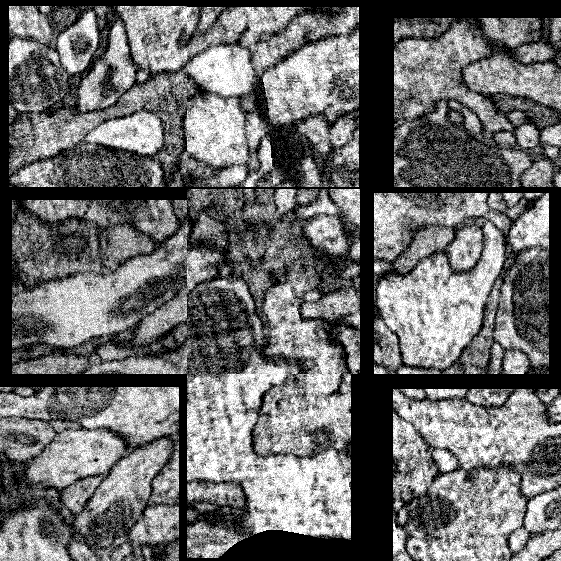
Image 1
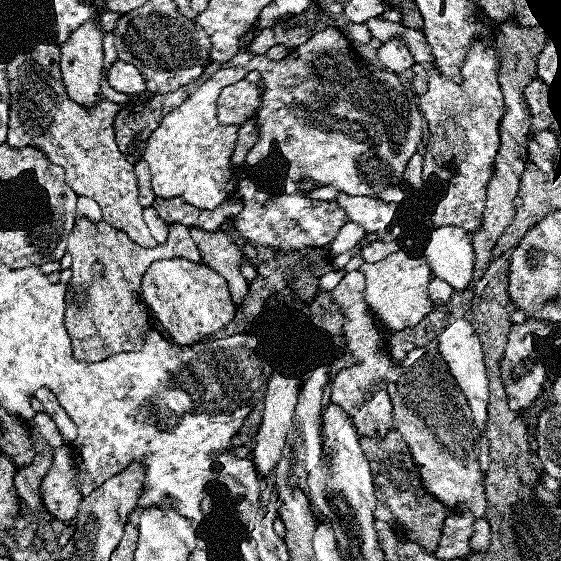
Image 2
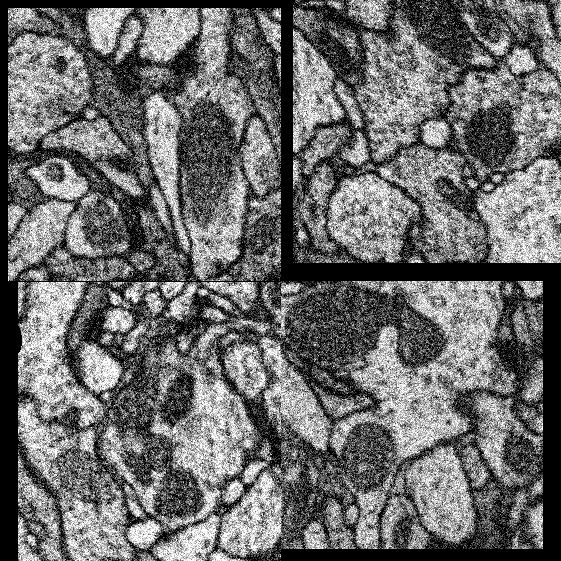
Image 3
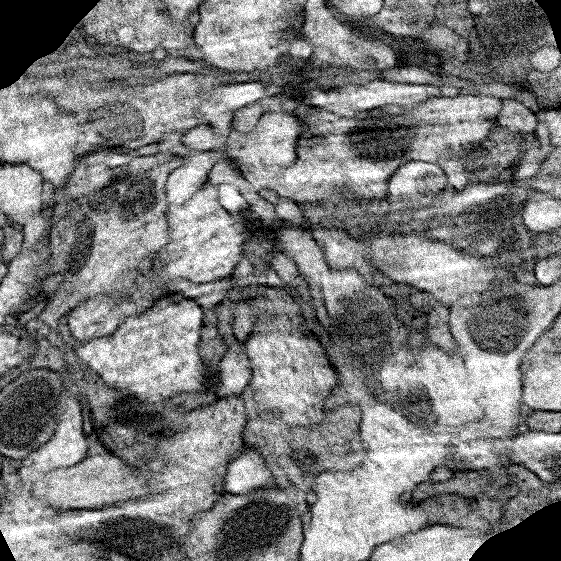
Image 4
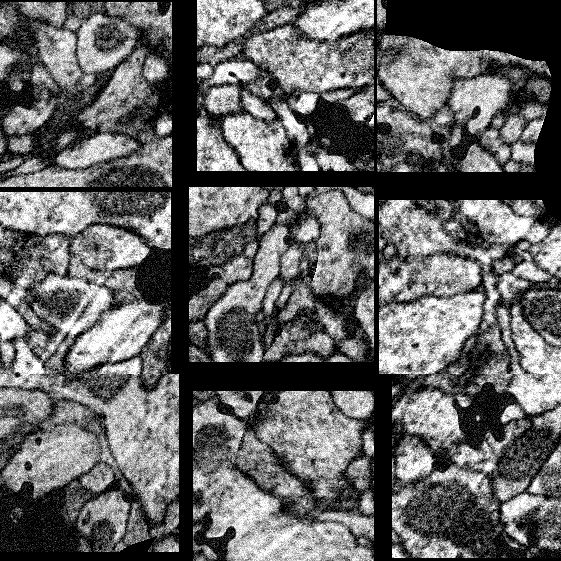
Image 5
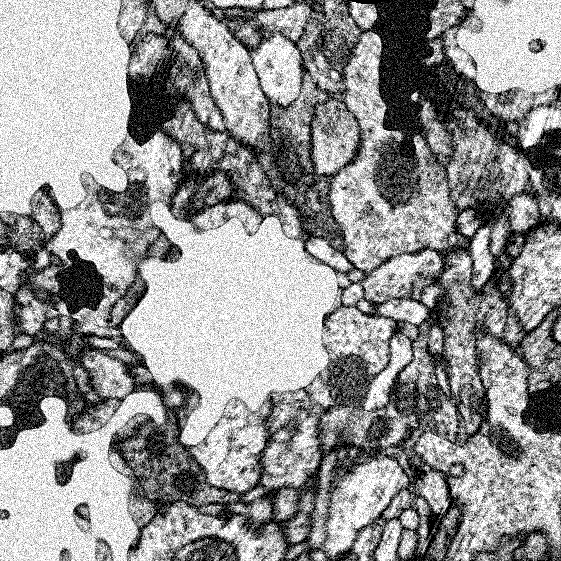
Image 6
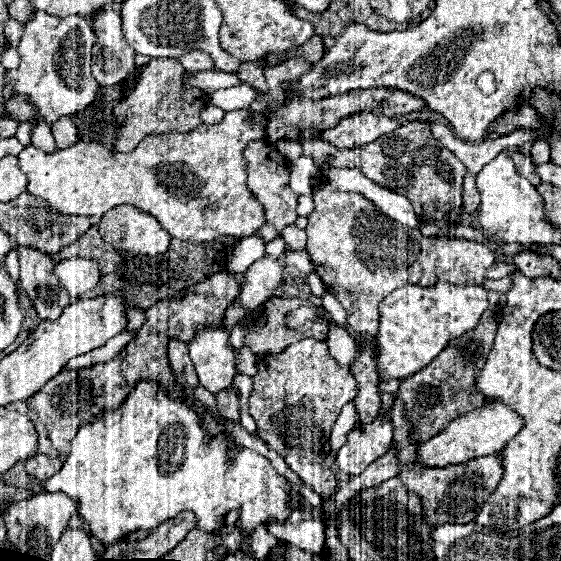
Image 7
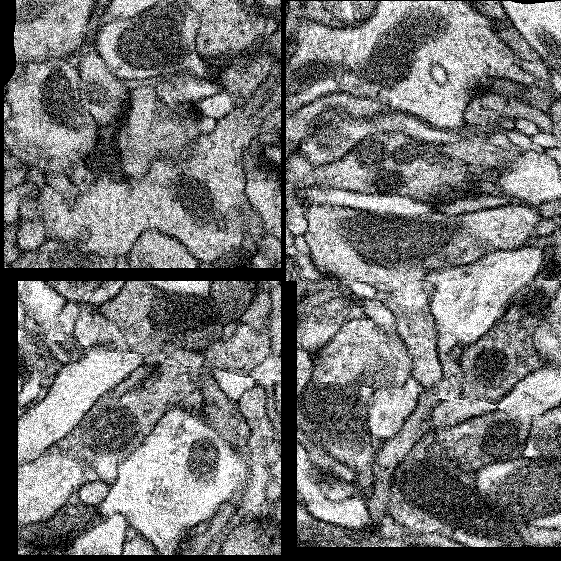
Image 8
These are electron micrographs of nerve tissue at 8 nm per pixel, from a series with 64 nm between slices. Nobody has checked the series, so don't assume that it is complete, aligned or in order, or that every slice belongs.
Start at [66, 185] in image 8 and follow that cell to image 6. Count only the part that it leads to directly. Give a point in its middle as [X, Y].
[444, 10]

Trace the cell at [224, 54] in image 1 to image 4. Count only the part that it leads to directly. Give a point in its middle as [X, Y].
[230, 98]

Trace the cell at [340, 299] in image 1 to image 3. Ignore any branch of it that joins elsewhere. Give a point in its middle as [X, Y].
[319, 188]

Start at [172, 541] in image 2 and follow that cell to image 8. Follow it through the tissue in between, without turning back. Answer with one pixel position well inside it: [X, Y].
[35, 491]

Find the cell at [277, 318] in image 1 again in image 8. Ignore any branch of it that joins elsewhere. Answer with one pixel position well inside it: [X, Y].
[356, 377]

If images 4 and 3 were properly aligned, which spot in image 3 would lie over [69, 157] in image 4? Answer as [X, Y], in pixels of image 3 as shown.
[94, 424]

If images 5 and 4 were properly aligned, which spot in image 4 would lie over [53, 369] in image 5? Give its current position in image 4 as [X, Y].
[528, 280]

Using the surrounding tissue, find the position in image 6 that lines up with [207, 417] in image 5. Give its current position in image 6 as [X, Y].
[164, 195]

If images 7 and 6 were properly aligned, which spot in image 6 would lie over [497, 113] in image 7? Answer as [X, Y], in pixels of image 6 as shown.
[438, 478]

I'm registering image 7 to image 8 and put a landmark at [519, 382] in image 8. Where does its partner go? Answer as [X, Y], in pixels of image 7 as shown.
[451, 423]

